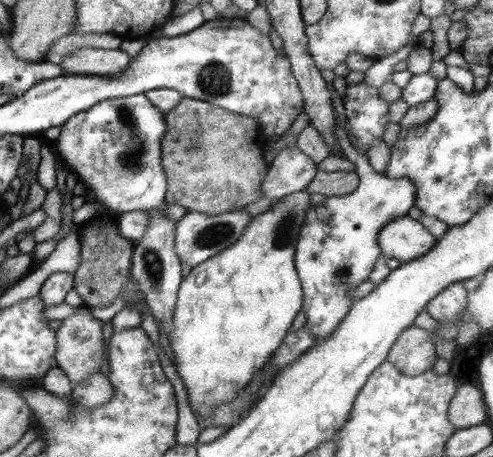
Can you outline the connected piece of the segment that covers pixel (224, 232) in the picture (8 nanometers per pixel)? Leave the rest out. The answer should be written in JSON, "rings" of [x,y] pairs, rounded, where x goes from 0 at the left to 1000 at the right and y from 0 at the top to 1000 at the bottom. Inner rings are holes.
{"rings":[[[493,460],[434,473],[404,462],[377,464],[353,495],[351,534],[357,560],[369,578],[398,586],[479,534],[499,497],[511,488],[511,479],[513,475]]]}

